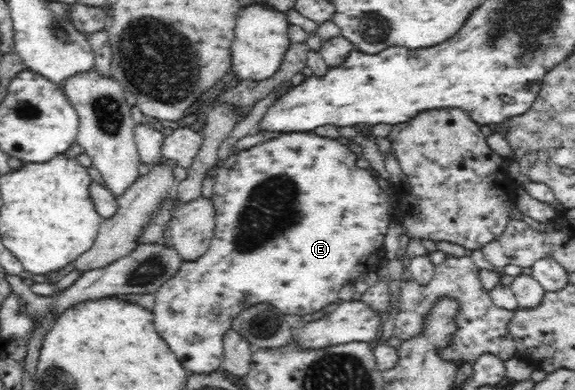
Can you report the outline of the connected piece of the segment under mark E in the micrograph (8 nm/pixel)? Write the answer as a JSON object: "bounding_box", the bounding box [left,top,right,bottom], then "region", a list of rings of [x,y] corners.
{"bounding_box":[152,132,394,374],"region":[[[291,132],[281,133],[256,146],[233,153],[217,170],[211,198],[215,210],[215,231],[206,254],[193,261],[183,261],[176,274],[170,280],[163,282],[154,293],[155,306],[152,311],[156,332],[172,348],[172,352],[178,356],[178,360],[182,362],[182,366],[189,374],[210,374],[210,372],[221,370],[224,358],[224,334],[232,327],[235,317],[242,310],[256,304],[268,303],[284,315],[297,314],[303,318],[312,318],[335,305],[342,286],[354,283],[354,280],[364,272],[376,270],[378,259],[381,257],[383,240],[389,227],[389,219],[394,213],[389,206],[386,192],[378,185],[376,177],[358,164],[360,159],[362,159],[361,156],[352,153],[348,146],[342,145],[337,139],[311,132]]]}

